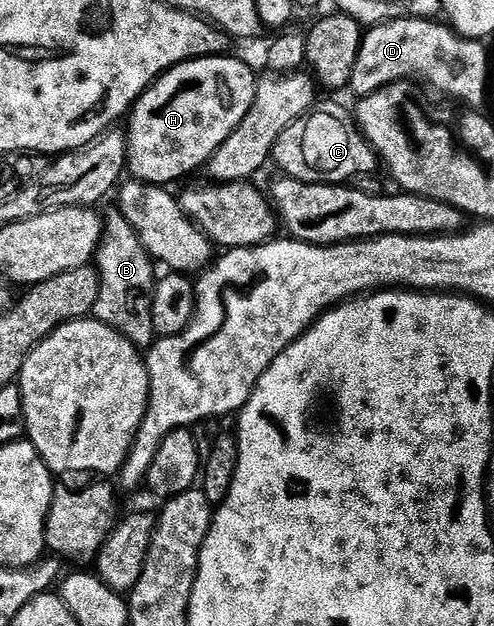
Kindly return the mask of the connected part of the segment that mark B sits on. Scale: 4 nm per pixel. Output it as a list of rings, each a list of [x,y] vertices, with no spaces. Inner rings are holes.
[[[118,209],[104,214],[101,241],[93,263],[100,277],[100,287],[92,318],[115,329],[139,349],[151,347],[156,338],[151,321],[151,301],[157,273],[153,271],[155,265],[151,256]]]

